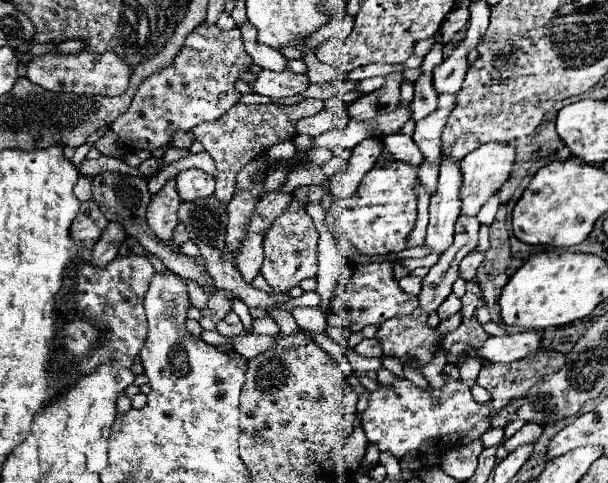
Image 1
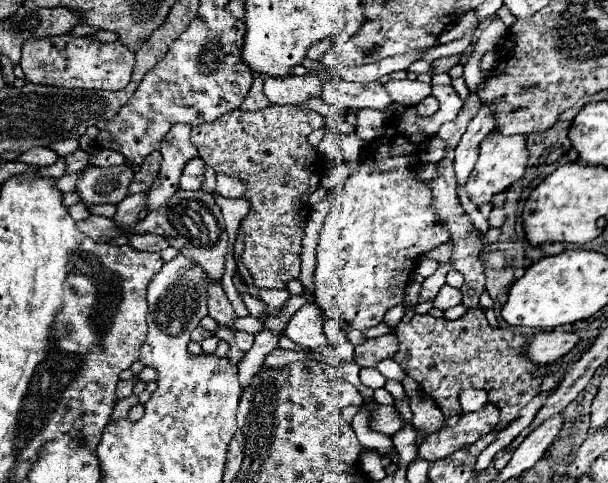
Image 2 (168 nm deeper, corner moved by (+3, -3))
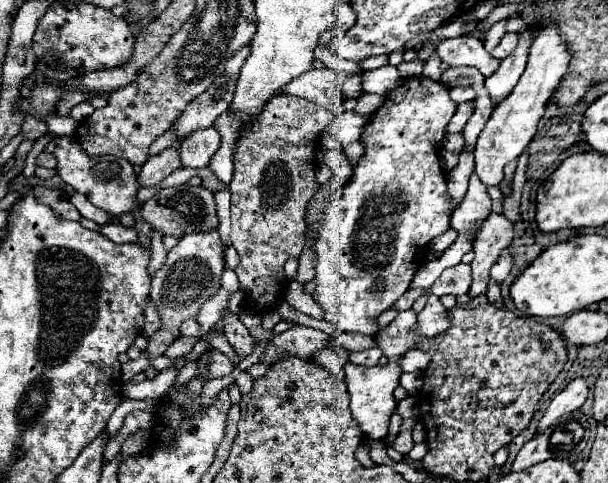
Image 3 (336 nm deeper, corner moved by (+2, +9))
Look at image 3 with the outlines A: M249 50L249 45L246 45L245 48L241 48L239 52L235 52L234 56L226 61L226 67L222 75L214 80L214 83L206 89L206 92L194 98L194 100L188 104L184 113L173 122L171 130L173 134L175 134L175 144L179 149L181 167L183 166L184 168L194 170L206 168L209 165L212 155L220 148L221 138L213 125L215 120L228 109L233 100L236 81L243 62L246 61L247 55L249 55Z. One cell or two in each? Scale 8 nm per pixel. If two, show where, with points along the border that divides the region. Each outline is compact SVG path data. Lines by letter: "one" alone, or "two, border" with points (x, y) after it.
A: two, border (212, 127), (203, 127), (193, 131), (176, 144)

